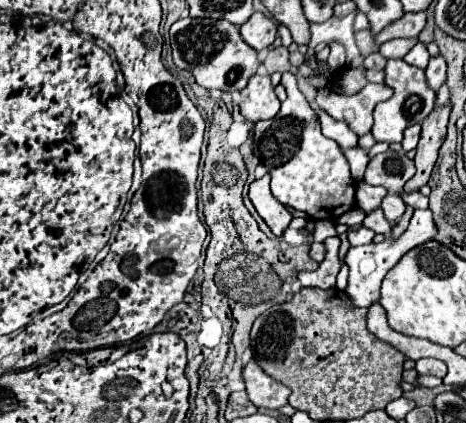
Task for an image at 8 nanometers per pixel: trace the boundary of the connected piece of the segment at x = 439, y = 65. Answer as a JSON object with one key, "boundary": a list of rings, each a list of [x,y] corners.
{"boundary":[[[432,56],[430,64],[426,68],[426,80],[432,90],[438,90],[446,82],[446,62],[444,56]]]}

